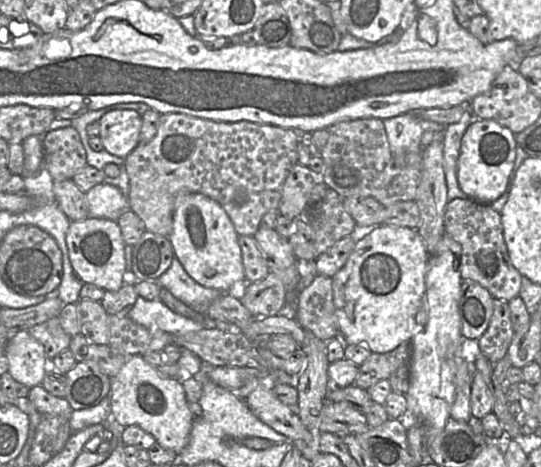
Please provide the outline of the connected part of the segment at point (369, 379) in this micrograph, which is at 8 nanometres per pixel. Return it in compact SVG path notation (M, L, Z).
M411 341L400 344L386 353L370 352L358 366L355 385L367 390L381 379L390 383L392 391L406 394L409 387L412 356Z

